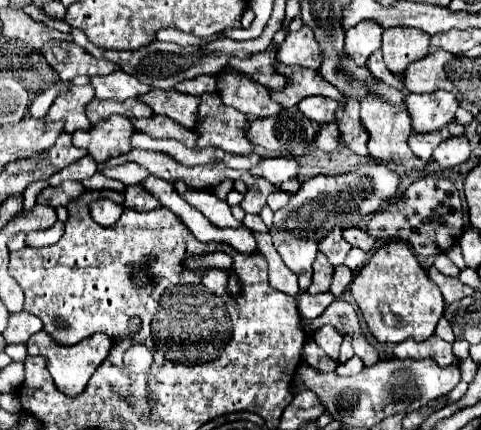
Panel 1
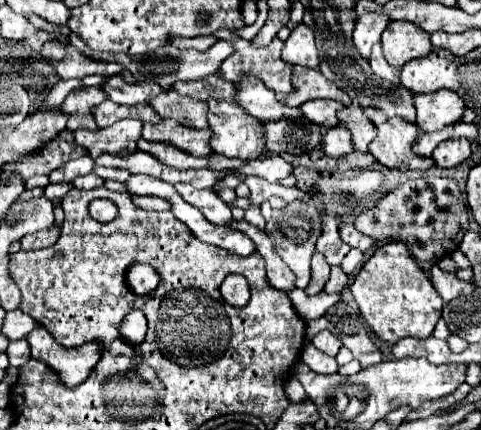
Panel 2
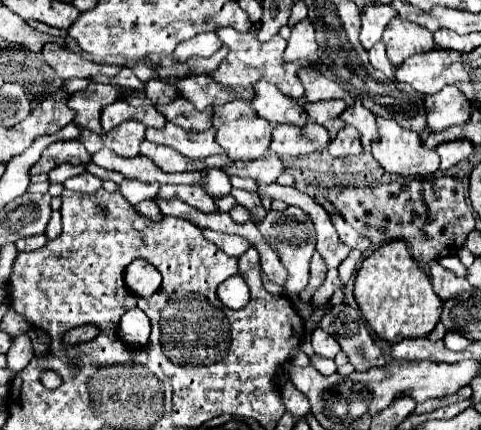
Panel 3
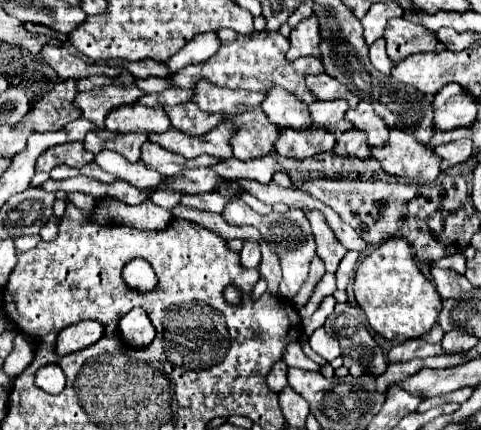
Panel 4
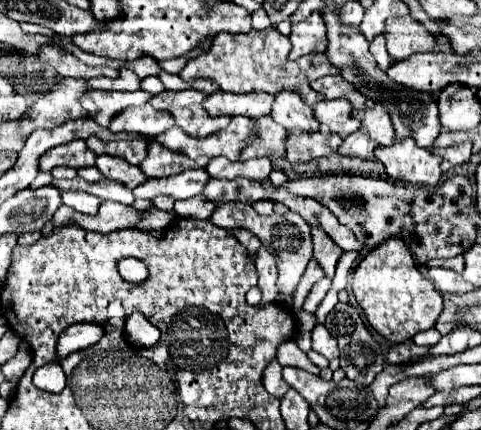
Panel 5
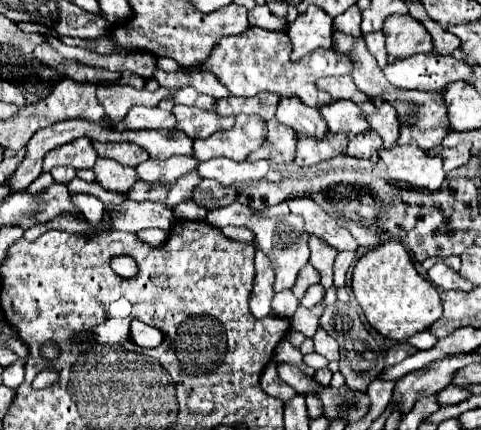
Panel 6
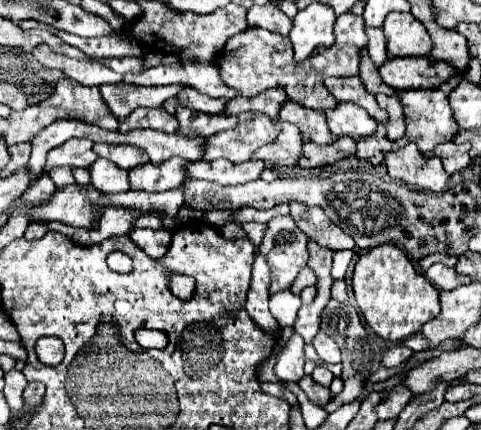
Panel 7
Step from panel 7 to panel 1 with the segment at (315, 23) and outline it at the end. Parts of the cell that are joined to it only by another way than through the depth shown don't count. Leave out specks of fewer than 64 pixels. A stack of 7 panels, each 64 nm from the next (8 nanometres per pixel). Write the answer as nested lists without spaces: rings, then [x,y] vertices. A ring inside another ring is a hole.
[[[302,26],[296,32],[288,32],[286,40],[282,42],[278,50],[278,60],[286,66],[304,66],[318,70],[322,64],[322,52],[318,42],[314,40],[314,34],[308,26]]]

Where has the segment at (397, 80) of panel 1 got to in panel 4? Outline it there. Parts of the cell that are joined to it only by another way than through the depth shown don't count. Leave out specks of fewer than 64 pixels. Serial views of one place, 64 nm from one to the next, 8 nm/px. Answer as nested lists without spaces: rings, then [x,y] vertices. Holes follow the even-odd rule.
[[[384,38],[376,40],[376,42],[370,46],[370,60],[372,60],[372,64],[374,64],[376,70],[380,70],[382,74],[390,76],[390,70],[394,68],[394,64],[392,64],[392,60],[390,60],[388,54],[386,54],[386,42],[384,42]]]

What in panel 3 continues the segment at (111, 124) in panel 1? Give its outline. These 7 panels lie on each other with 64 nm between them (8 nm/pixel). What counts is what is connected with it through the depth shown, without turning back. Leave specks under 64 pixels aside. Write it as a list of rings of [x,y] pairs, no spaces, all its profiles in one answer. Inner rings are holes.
[[[132,120],[132,122],[120,124],[112,132],[104,132],[104,134],[86,130],[86,132],[82,132],[80,142],[84,144],[84,148],[90,154],[96,154],[100,148],[110,148],[118,156],[132,158],[132,156],[140,154],[140,144],[144,140],[144,132],[146,132],[146,126]]]

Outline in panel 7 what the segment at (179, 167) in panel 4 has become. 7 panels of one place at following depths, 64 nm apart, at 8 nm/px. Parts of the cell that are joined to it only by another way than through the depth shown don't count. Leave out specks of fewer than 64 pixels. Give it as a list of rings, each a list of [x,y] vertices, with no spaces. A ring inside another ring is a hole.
[[[170,158],[162,164],[144,164],[142,168],[134,168],[128,174],[128,182],[132,190],[146,190],[146,192],[162,192],[176,188],[186,178],[184,166],[186,162],[180,158]]]

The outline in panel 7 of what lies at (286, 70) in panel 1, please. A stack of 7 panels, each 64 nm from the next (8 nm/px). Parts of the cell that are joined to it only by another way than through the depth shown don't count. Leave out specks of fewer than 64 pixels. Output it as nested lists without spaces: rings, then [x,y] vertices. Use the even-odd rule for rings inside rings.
[[[328,78],[326,80],[328,90],[338,102],[354,102],[360,104],[367,112],[370,112],[380,124],[388,122],[388,114],[378,106],[375,95],[366,92],[360,78]]]

